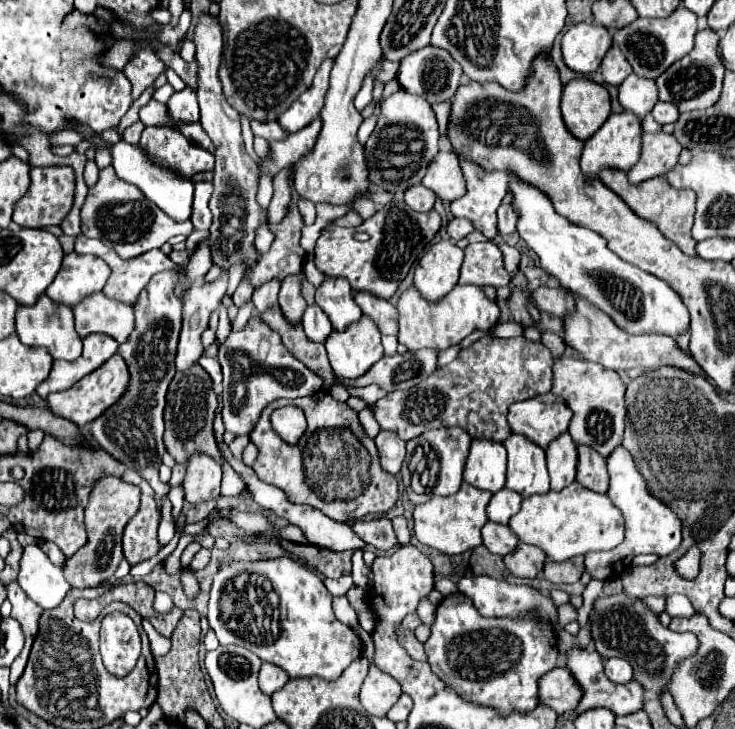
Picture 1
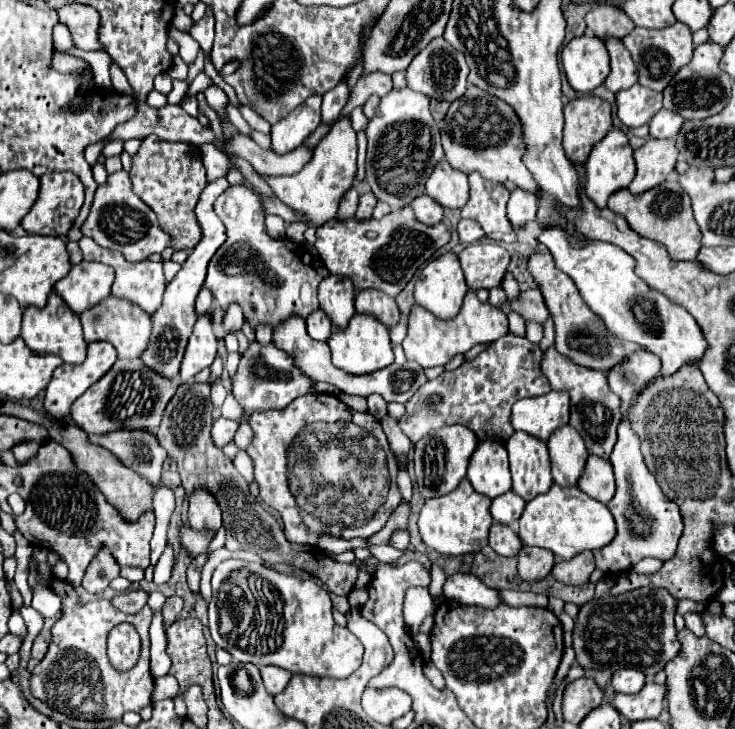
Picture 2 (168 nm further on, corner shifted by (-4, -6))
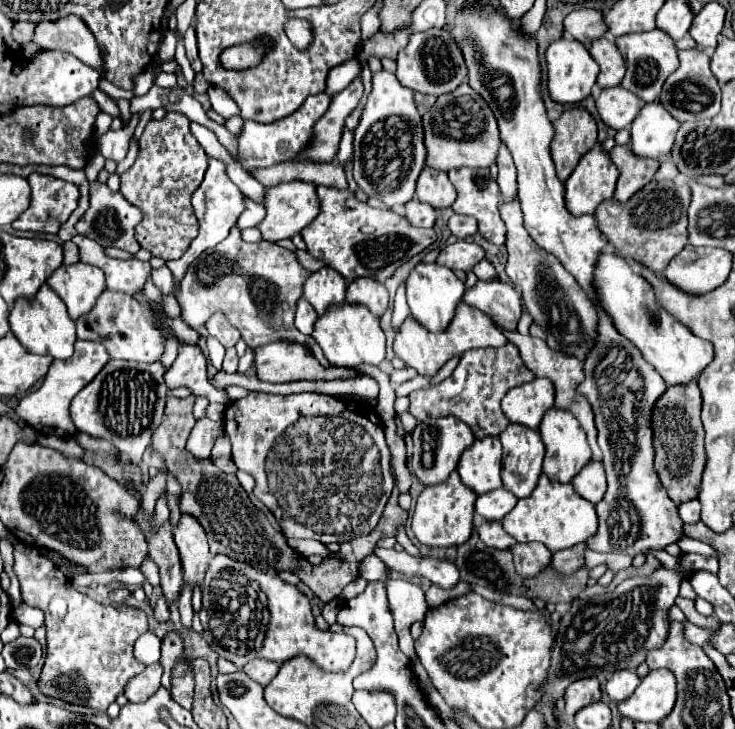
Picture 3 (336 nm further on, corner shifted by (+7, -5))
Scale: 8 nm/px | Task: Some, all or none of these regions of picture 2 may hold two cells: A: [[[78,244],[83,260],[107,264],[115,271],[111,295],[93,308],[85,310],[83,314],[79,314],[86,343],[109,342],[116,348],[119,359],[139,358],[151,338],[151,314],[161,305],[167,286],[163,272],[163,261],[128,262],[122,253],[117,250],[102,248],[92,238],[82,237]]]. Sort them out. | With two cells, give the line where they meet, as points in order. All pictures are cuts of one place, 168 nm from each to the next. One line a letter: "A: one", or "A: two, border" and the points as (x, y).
A: two, border (110, 295), (126, 298), (147, 311), (150, 315)

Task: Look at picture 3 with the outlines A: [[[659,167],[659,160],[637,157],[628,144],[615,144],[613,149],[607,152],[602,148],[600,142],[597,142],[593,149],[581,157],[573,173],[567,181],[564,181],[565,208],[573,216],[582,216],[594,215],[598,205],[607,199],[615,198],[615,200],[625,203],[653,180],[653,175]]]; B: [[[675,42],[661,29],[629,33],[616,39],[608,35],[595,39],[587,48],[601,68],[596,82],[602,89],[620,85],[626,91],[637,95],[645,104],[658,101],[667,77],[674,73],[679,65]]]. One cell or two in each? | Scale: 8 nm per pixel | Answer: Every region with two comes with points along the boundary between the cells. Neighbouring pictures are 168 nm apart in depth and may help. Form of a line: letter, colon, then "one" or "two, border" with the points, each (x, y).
A: two, border (608, 152), (610, 160), (618, 171), (618, 177), (612, 194), (613, 197)
B: two, border (614, 39), (616, 49), (622, 57), (625, 66), (625, 72), (621, 77), (620, 84)

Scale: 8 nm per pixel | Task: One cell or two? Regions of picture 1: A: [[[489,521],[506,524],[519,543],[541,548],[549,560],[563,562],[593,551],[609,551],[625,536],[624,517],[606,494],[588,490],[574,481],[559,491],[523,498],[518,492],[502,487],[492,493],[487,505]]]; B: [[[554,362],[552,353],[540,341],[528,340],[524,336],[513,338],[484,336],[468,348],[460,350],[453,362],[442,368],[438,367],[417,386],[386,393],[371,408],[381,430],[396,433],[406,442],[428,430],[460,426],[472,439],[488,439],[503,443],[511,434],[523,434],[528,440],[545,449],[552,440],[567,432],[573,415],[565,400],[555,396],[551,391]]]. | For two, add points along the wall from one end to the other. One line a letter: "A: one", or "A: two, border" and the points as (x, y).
A: two, border (523, 498), (519, 503), (518, 510), (507, 521), (507, 525)
B: two, border (551, 391), (516, 400), (508, 408), (506, 421), (513, 433)

